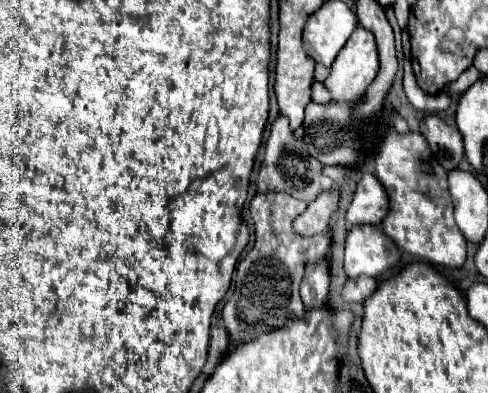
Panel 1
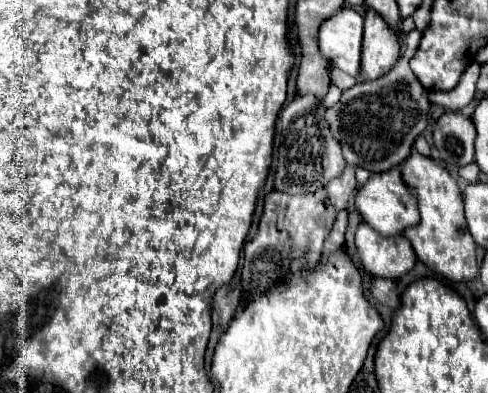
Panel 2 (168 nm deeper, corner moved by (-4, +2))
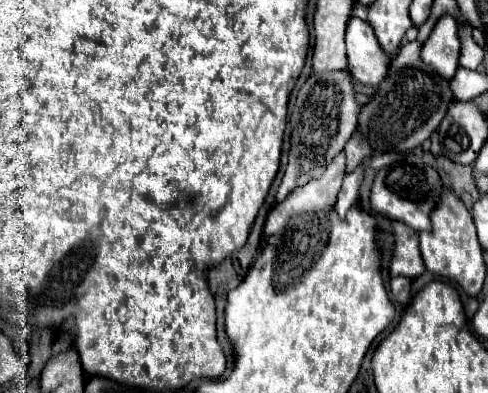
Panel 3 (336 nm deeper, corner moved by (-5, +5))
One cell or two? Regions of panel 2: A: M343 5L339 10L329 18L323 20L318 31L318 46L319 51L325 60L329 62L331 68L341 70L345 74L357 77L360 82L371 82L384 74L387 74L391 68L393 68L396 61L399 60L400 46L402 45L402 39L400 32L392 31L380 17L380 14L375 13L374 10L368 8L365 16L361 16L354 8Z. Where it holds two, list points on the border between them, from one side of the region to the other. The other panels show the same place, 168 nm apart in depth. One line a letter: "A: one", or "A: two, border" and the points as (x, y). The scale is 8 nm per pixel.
A: two, border (363, 16), (360, 47), (357, 77)

